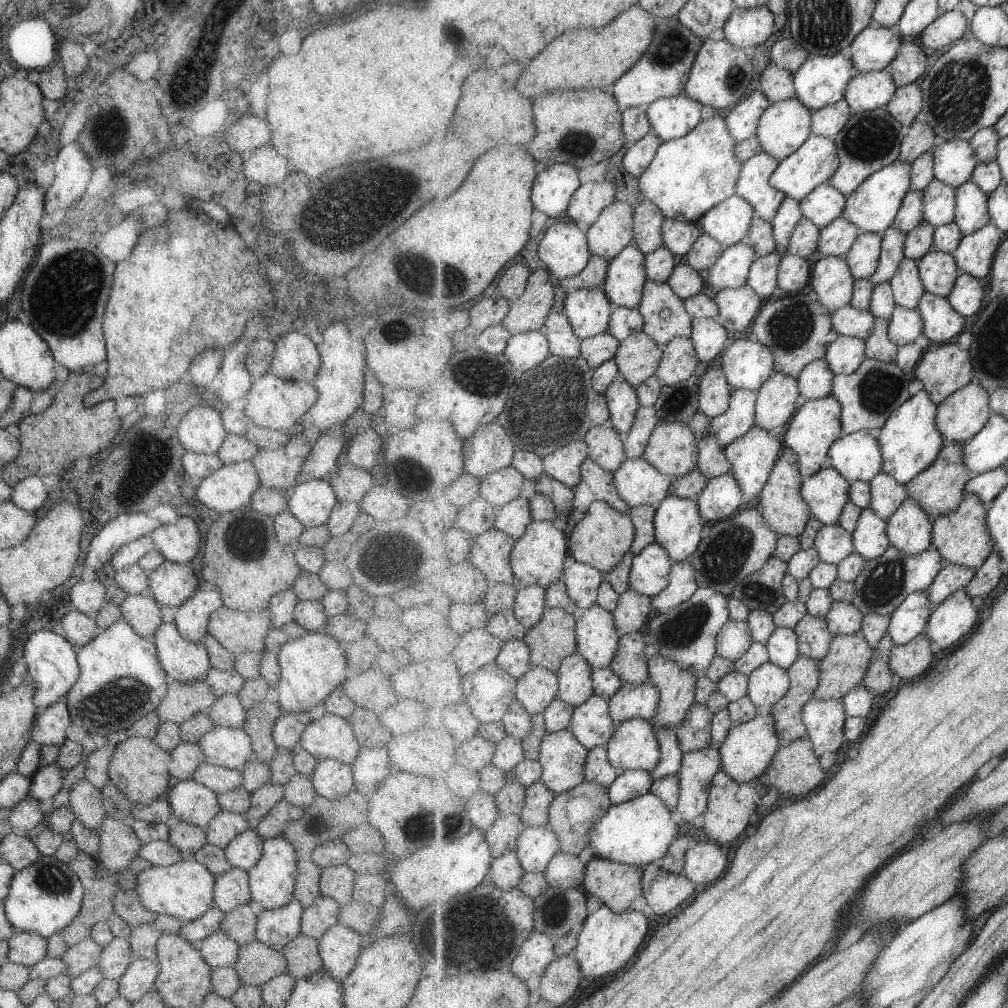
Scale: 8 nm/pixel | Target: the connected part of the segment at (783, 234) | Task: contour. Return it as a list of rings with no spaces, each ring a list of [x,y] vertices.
[[[787,196],[786,201],[779,208],[777,217],[772,221],[774,238],[778,246],[778,250],[775,253],[780,253],[783,256],[788,253],[792,235],[795,228],[798,228],[803,221],[803,218],[800,201]]]

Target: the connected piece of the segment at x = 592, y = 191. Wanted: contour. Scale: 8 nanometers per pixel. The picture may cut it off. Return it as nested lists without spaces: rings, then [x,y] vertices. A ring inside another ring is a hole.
[[[602,179],[588,181],[574,195],[567,215],[573,219],[583,230],[590,228],[600,218],[607,206],[616,202],[617,188]]]

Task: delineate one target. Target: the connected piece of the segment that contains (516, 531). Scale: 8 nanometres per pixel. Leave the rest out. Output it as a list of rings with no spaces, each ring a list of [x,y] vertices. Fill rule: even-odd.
[[[517,498],[505,507],[498,509],[498,518],[494,529],[500,529],[519,541],[533,521],[530,500]]]

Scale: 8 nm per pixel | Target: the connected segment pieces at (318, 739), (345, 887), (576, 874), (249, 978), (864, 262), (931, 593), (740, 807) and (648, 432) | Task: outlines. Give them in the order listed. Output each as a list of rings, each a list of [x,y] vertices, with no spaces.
[[[327,712],[303,728],[297,746],[317,761],[334,759],[349,766],[360,748],[347,719]]]
[[[345,864],[320,868],[318,892],[321,897],[331,898],[340,906],[352,900],[352,885],[356,873]]]
[[[560,852],[549,862],[544,874],[552,888],[570,890],[583,884],[587,865],[577,856]]]
[[[256,940],[240,946],[232,968],[240,983],[259,988],[276,975],[286,973],[282,954]]]
[[[861,232],[851,251],[845,256],[856,279],[870,279],[880,266],[883,235]]]
[[[947,564],[944,570],[939,572],[930,589],[926,591],[931,603],[937,607],[947,601],[957,590],[966,589],[971,580],[975,577],[976,570],[959,566],[957,564]]]
[[[725,770],[715,776],[710,789],[710,806],[699,825],[703,828],[711,841],[721,844],[733,844],[751,824],[751,816],[757,812],[761,798],[769,792],[769,785],[764,779],[756,779],[749,783],[739,783]]]
[[[655,407],[639,408],[633,429],[624,436],[627,458],[639,459],[644,457],[651,436],[659,424],[660,419]]]

